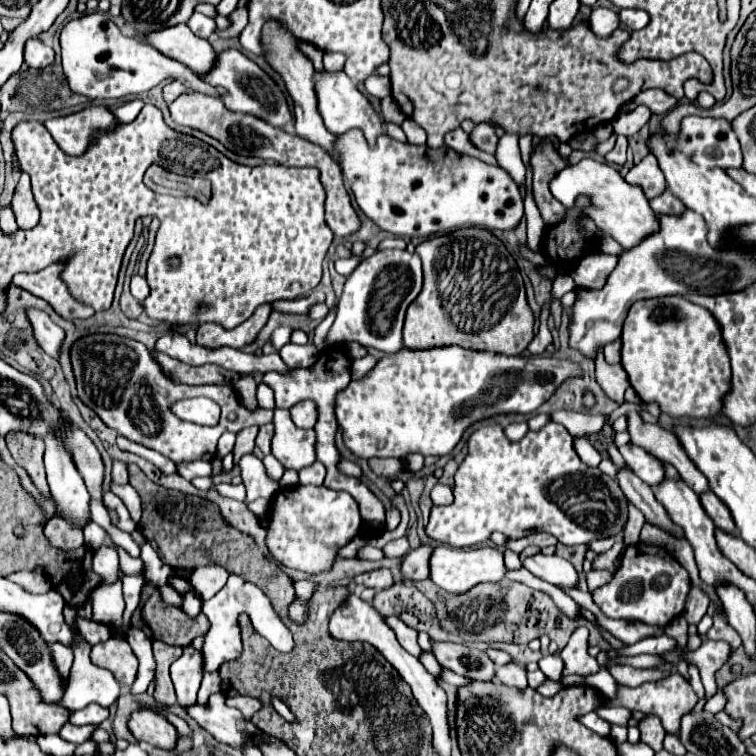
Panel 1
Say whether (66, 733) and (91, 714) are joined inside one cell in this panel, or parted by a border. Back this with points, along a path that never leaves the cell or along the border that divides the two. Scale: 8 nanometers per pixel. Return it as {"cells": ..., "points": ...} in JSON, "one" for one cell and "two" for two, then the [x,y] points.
{"cells":"two","points":[[69,721],[73,724],[76,724],[77,726],[95,725],[98,727]]}

